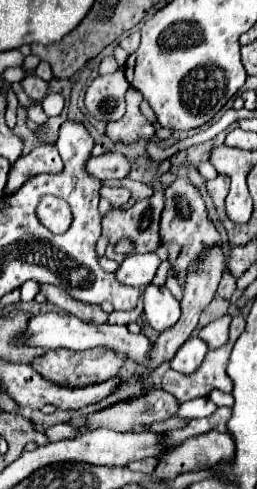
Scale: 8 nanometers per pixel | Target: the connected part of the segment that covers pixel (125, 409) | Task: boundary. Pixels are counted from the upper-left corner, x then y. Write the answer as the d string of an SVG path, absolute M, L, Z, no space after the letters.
M148 388L146 394L116 402L100 412L92 412L86 416L86 424L80 432L90 432L94 428L112 428L118 432L130 432L140 426L152 426L154 422L162 422L166 418L176 416L180 402L164 392L162 388Z

